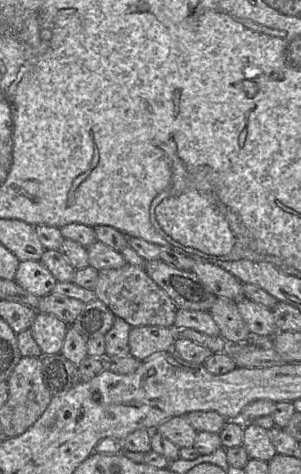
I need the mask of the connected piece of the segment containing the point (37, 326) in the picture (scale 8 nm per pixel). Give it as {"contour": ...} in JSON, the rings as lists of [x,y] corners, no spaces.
{"contour":[[[38,312],[29,329],[42,354],[48,356],[61,352],[69,326],[53,314]]]}

